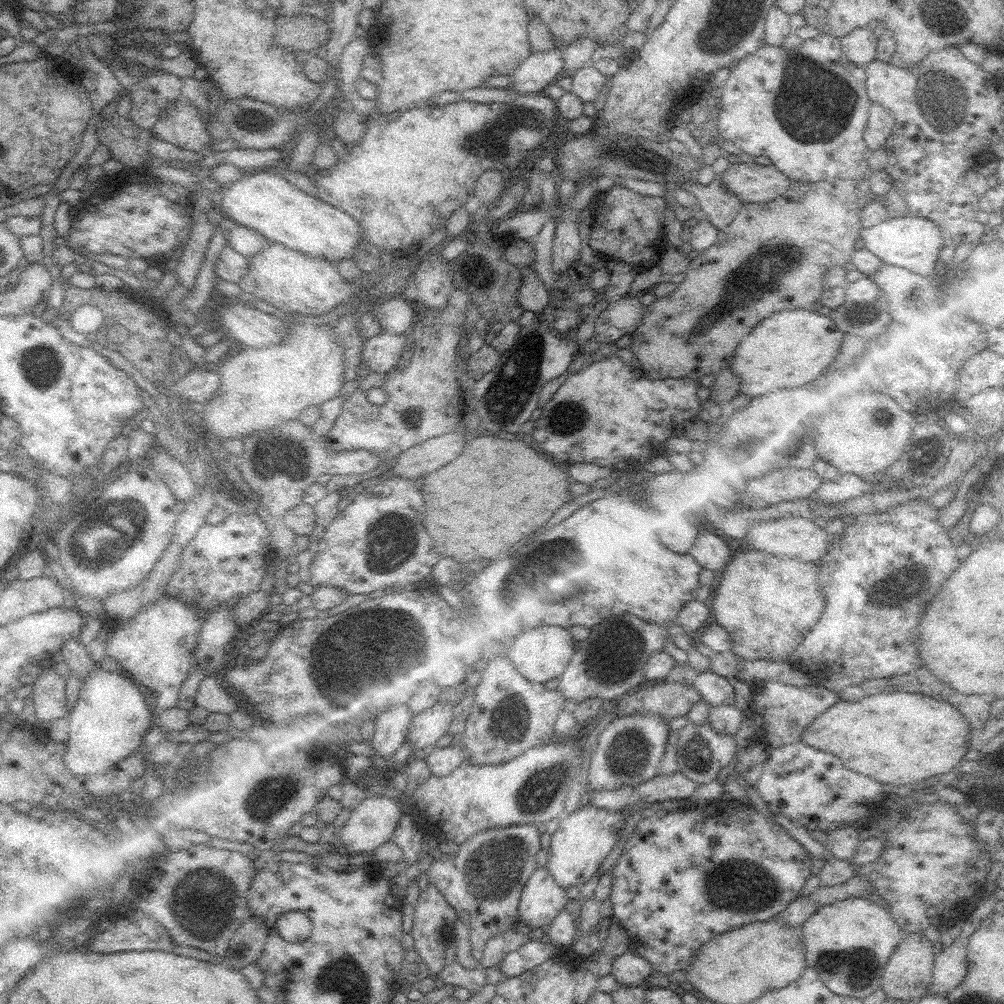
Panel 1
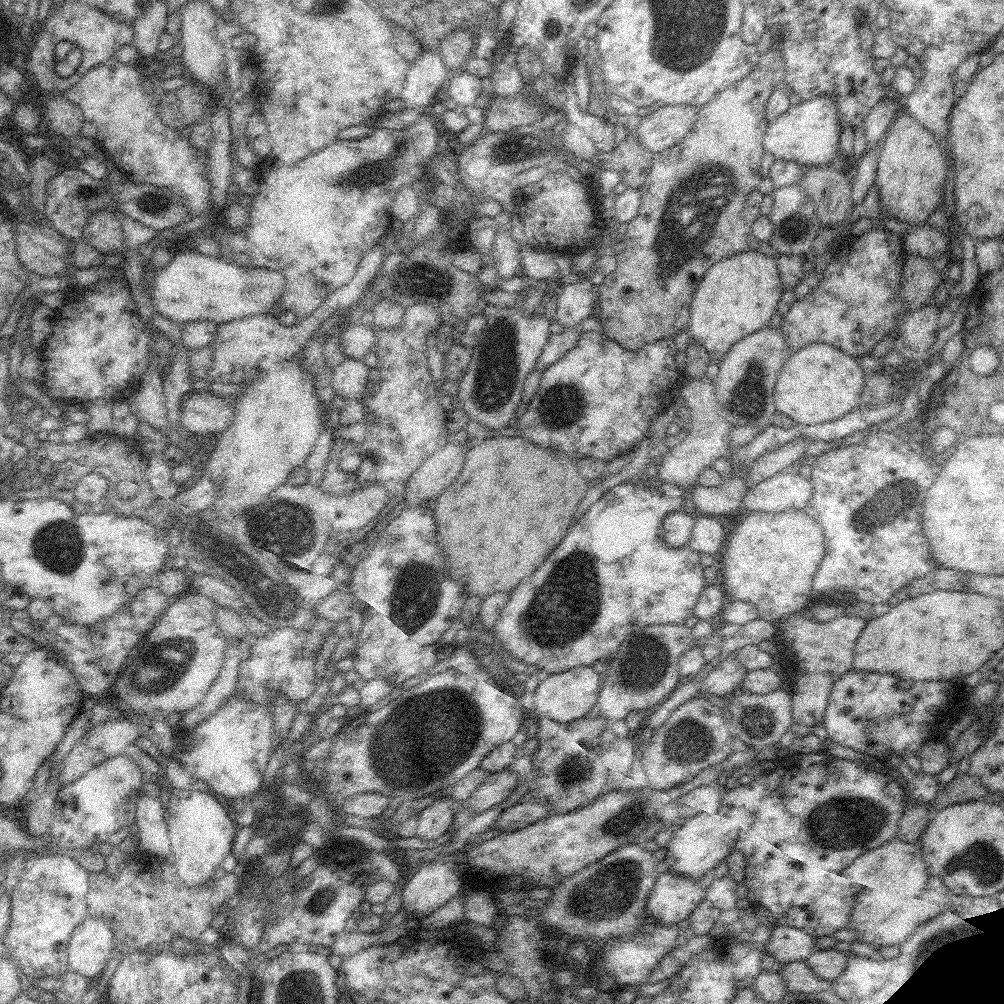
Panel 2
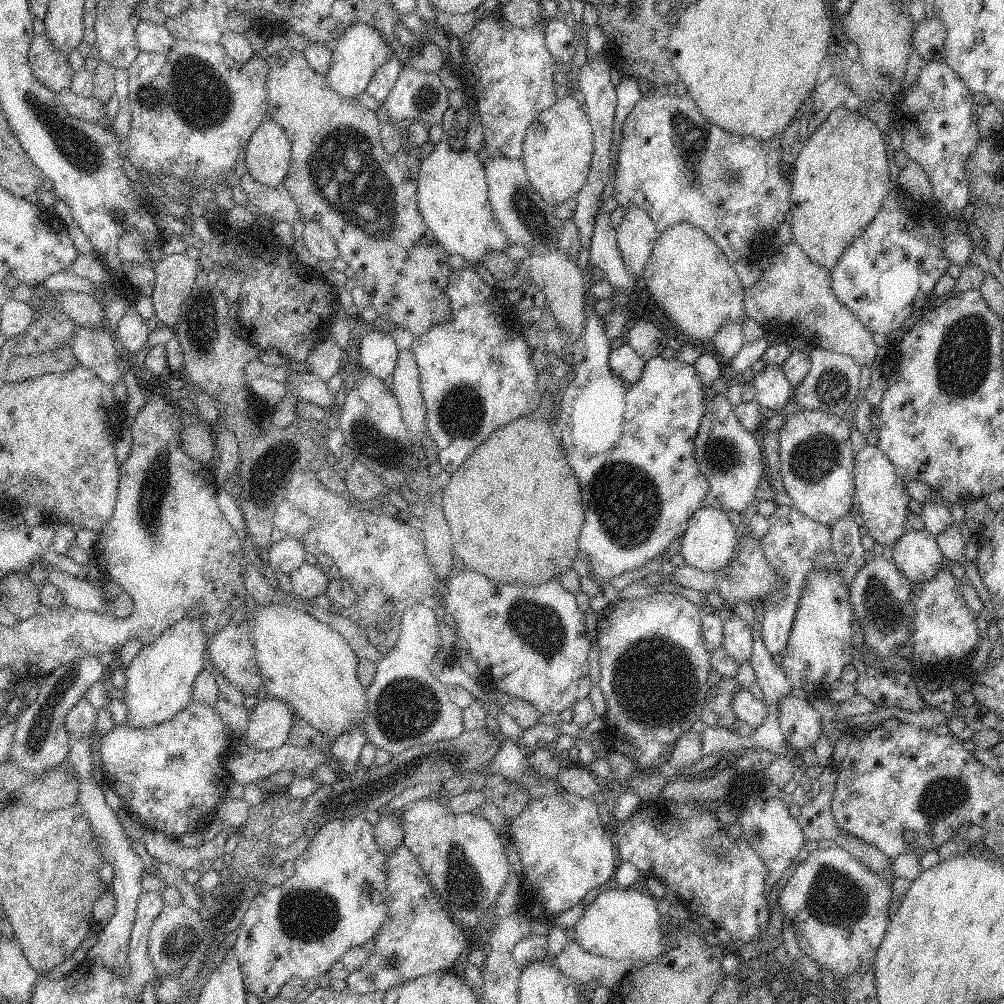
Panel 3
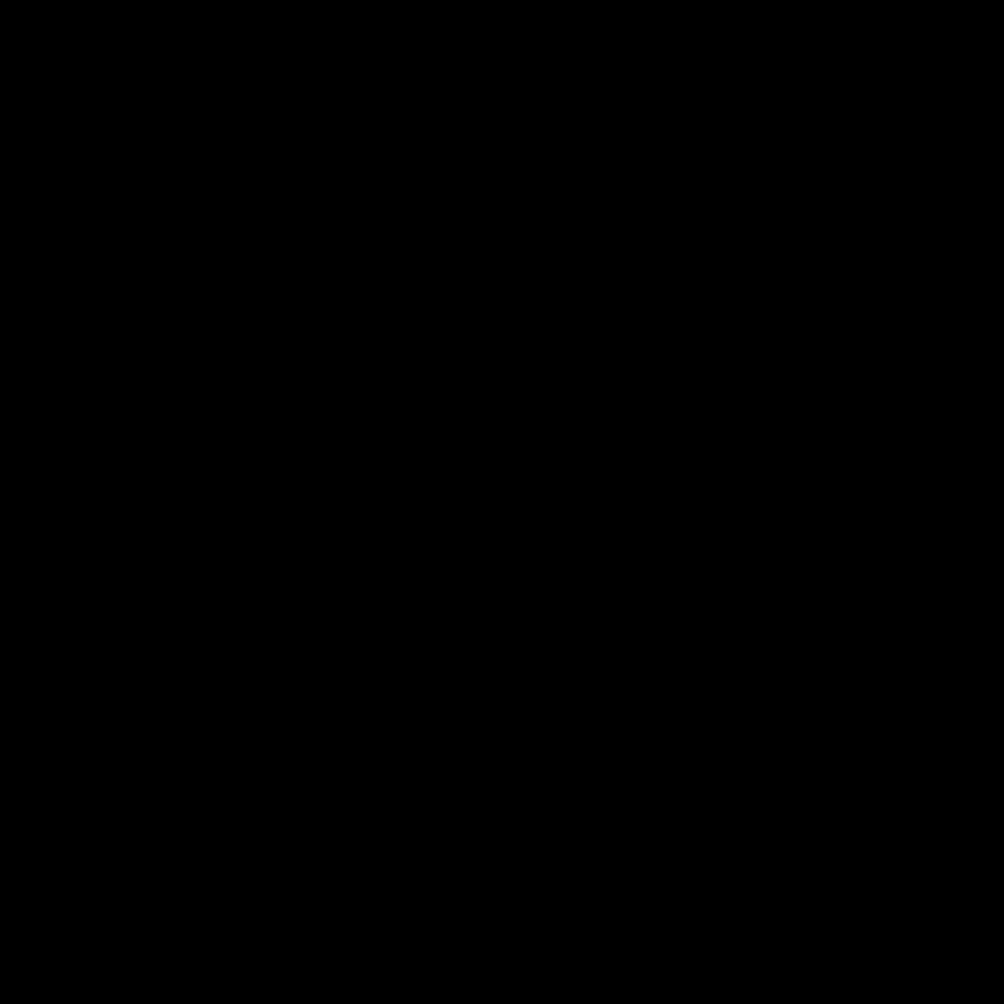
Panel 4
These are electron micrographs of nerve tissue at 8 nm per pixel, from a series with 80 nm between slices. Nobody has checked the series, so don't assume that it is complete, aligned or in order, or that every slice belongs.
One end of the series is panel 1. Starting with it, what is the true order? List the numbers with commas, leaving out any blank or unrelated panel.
1, 2, 3

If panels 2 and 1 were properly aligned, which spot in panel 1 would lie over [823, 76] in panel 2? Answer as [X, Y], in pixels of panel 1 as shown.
[927, 207]

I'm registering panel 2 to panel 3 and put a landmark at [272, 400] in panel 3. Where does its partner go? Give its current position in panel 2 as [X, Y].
[479, 244]

